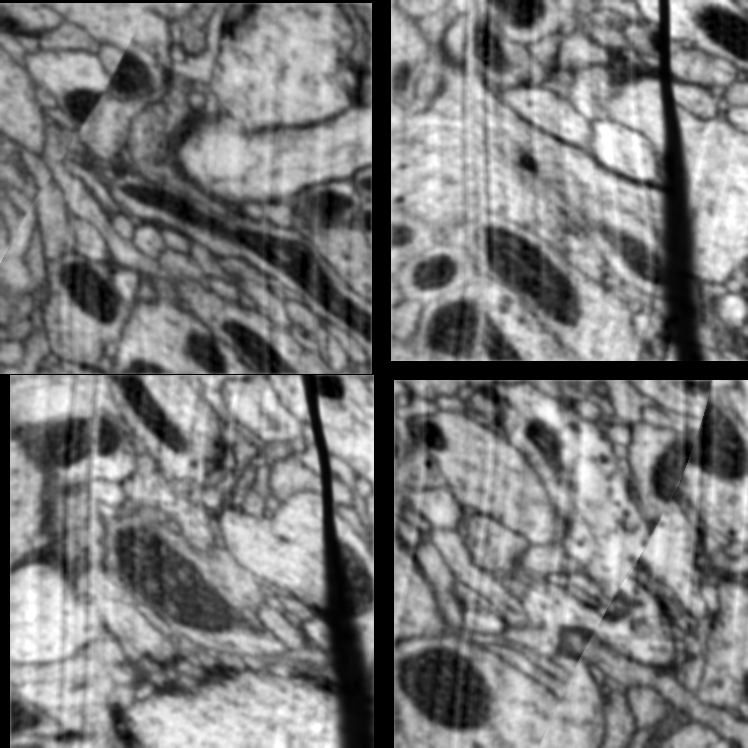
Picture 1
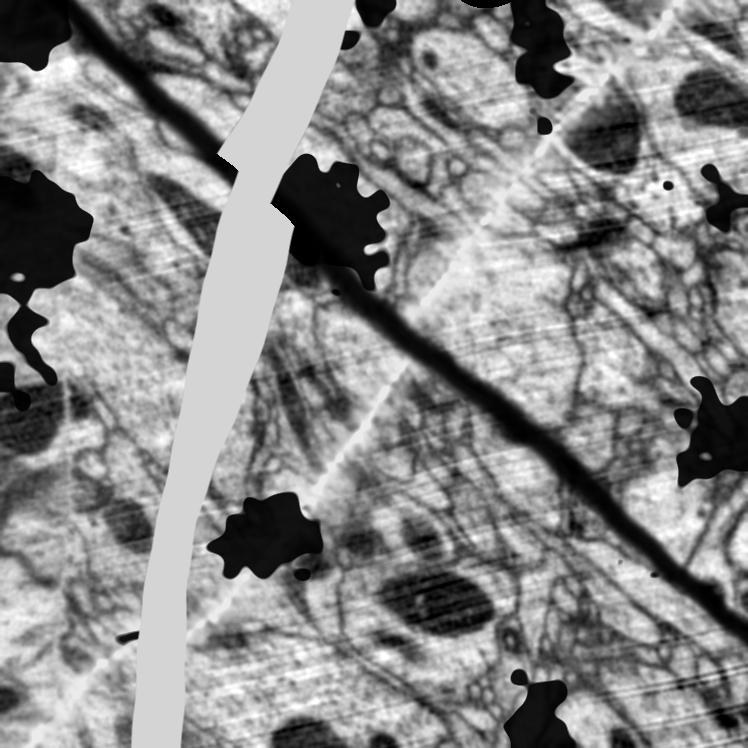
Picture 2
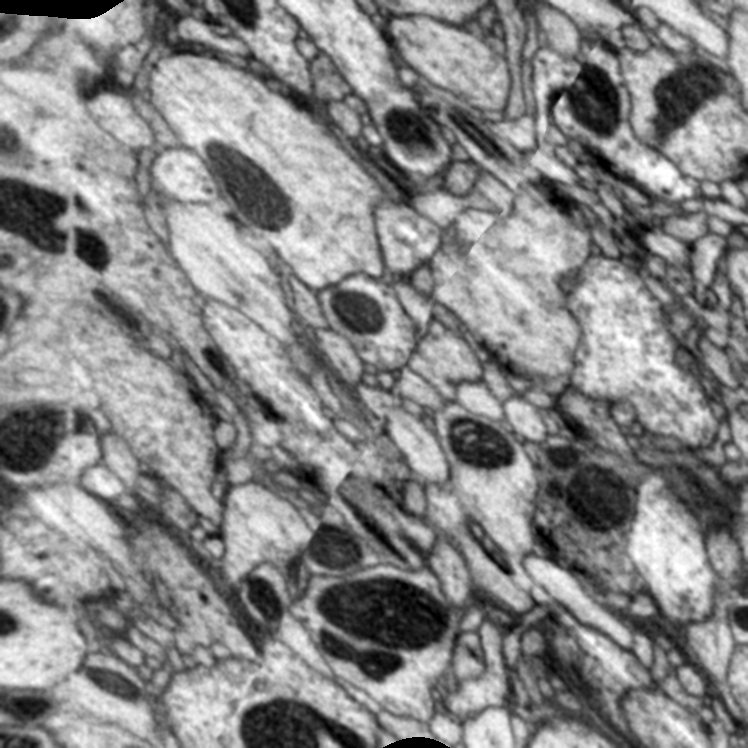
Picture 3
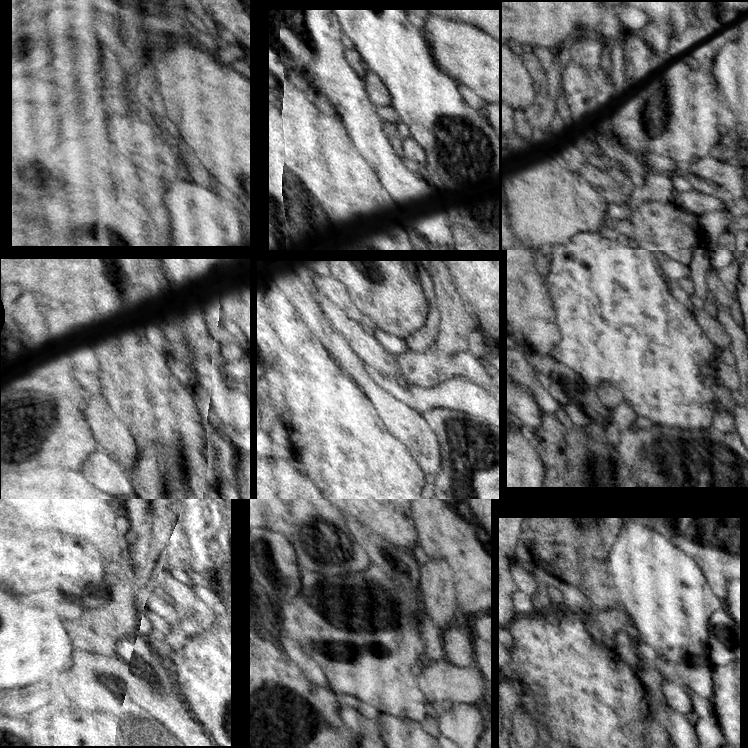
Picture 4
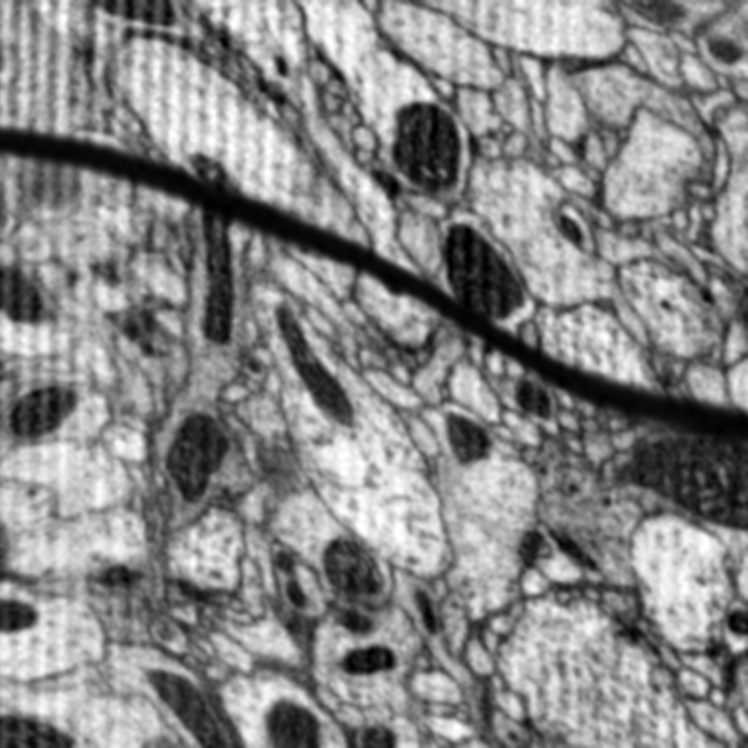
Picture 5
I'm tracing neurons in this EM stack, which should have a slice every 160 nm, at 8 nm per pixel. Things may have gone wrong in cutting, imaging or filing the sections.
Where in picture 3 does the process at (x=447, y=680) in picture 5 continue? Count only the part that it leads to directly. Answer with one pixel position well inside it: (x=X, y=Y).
(x=474, y=696)

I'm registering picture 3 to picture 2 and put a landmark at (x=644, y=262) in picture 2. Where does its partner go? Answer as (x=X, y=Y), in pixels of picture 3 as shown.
(x=646, y=235)

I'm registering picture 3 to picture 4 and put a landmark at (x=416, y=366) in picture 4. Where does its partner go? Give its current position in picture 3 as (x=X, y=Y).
(x=421, y=371)

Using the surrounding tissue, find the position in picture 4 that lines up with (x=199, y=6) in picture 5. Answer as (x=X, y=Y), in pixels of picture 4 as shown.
(x=221, y=13)

